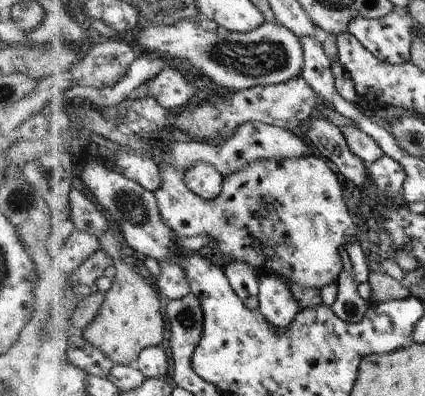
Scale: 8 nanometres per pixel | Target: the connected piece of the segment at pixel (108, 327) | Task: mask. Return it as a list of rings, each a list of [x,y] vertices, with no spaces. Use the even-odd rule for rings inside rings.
[[[129,263],[120,265],[116,283],[105,293],[106,301],[100,315],[84,332],[84,337],[116,364],[133,365],[144,350],[162,346],[166,339],[166,319],[160,295],[138,272]]]

